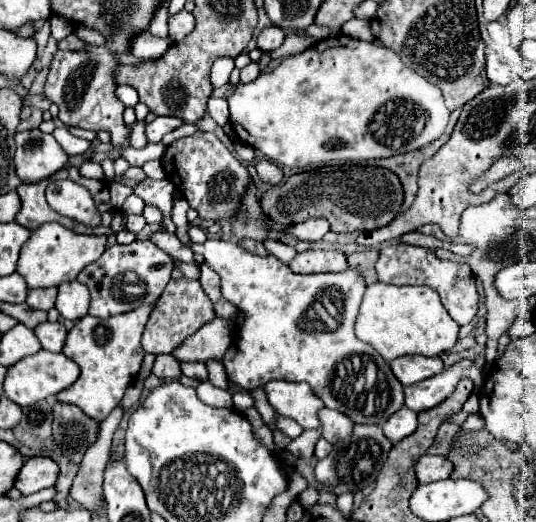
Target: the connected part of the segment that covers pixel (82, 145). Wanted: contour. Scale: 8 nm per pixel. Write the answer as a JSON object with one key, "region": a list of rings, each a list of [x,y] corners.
{"region":[[[67,127],[55,129],[55,131],[53,131],[53,137],[57,139],[57,143],[61,145],[61,149],[63,149],[67,155],[81,155],[81,153],[85,153],[85,151],[89,149],[89,141],[71,135]]]}

